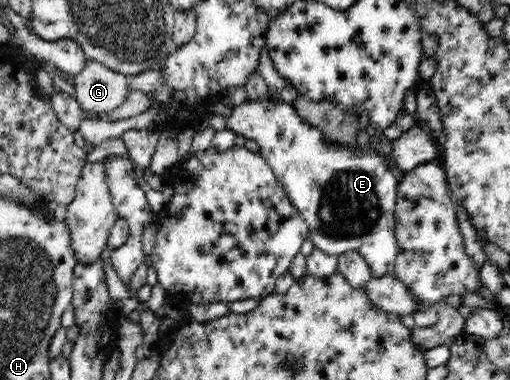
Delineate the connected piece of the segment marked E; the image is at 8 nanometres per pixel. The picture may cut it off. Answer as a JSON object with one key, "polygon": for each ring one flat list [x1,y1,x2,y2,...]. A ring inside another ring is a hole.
{"polygon":[[270,98,264,101,247,101,238,105,228,118,227,128,254,140,260,148,260,155,272,168,278,184,290,198,292,205,300,212,308,224,315,248,327,255,343,255,350,251,357,252,370,266,373,277,382,277,393,273,396,256,399,255,396,240,396,216,394,213,397,188,396,177,389,162,384,157,382,146,377,145,367,151,345,149,340,145,329,145,323,134,308,122,303,121,290,103,275,103]]}

